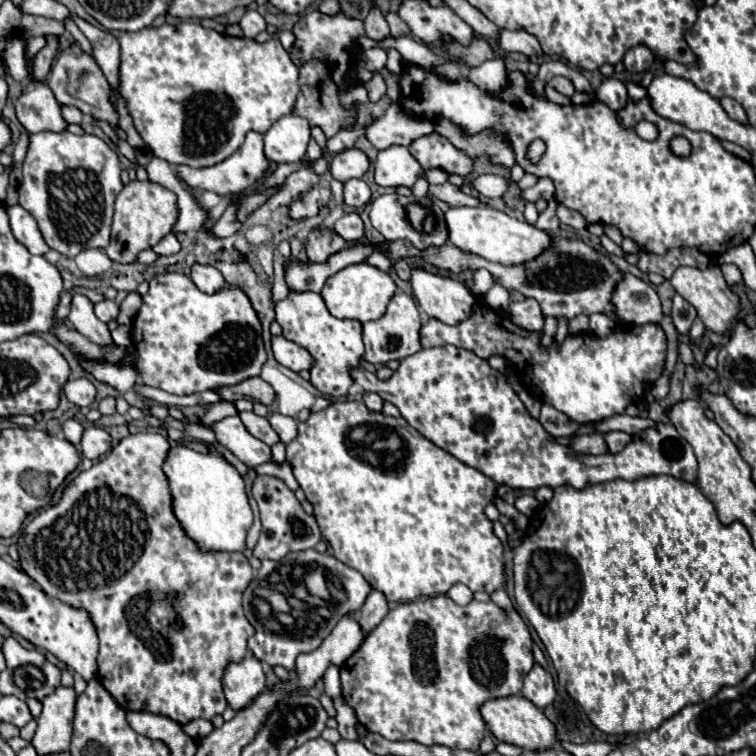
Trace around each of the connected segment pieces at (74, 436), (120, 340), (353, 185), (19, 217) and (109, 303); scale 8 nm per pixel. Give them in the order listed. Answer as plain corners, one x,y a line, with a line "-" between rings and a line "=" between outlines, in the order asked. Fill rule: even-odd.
66,420
64,426
62,426
62,430
64,430
64,436
66,436
68,442
72,442
74,446
80,444
80,438
82,438
82,432
84,432
82,424
78,424
76,420
=
118,326
116,330
112,330
112,338
118,346
132,346
132,328
130,326
=
364,180
344,182
344,202
354,208
362,208
370,202
370,188
=
4,206
8,212
10,228
14,238
24,244
32,254
44,254
48,252
48,244
44,244
44,238
36,226
36,220
20,206
=
102,300
102,302
94,304
94,312
102,322
110,322
110,320
114,320
118,316
120,306
114,300

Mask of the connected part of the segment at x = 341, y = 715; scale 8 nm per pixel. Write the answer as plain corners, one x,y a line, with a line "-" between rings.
342,698
334,700
334,708
336,708
336,720
338,720
338,732
344,740
360,740
358,732
356,732
356,716
352,712
352,708
348,708
348,704

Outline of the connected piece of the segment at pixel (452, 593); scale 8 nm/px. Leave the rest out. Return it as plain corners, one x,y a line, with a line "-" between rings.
454,584
454,586
448,590
448,596
450,596
456,604
460,604
460,606
464,606
464,604
468,604
468,602
472,600
472,592
470,592
470,588
464,586
464,584

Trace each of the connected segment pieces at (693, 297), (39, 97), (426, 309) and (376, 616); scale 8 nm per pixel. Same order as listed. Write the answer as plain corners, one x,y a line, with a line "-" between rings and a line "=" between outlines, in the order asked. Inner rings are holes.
712,264
712,266
708,266
706,270
698,270
698,268
690,268
690,266
680,266
680,268
672,274
670,284
672,284
672,288
674,288
684,300
688,300
688,302
696,308
698,316
702,318
702,322
704,322
704,326
706,326
708,330
714,330
714,332
722,334
722,332
726,332
726,330
732,328
732,324
734,324
734,320
736,320
736,314
738,314
738,308
740,308
740,300
738,300
738,296
730,290
730,286
726,284
726,280
724,280
718,264
=
28,82
16,102
16,116
30,132
64,132
68,122
62,118
62,106
46,84
=
420,268
412,270
410,286
420,310
428,318
436,318
444,324
460,324
460,320
468,320
472,306
476,304
476,298
462,282
=
372,590
368,600
364,600
360,612
356,612
356,620
360,622
364,634
368,634
380,620
388,614
388,600
380,590

